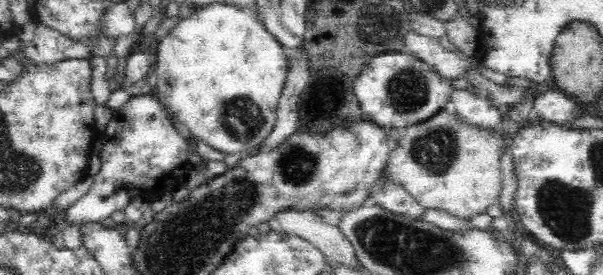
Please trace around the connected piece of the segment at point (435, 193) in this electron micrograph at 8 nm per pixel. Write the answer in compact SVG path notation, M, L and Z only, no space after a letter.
M440 110L434 118L416 126L410 126L401 138L398 148L392 149L388 165L383 173L388 173L414 196L422 207L444 210L458 221L469 221L473 216L485 214L488 207L498 205L504 187L503 171L500 168L500 151L507 141L493 138L492 132L474 130L457 121L456 112L446 114Z

